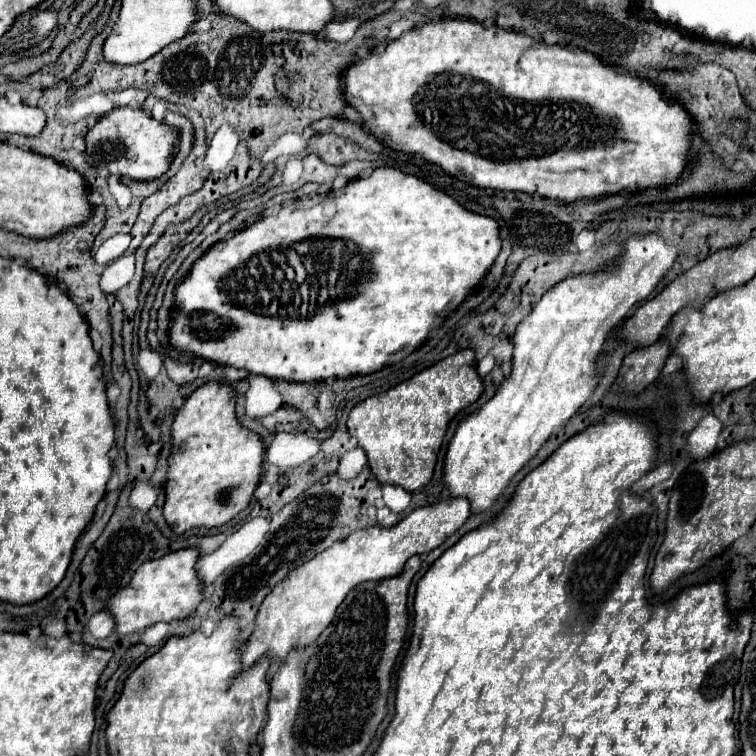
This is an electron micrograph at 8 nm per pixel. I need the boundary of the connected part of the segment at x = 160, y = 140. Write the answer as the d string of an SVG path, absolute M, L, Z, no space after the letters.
M118 108L102 116L86 134L86 154L92 156L94 160L100 160L100 168L106 168L110 174L118 176L128 176L132 180L154 180L162 176L172 158L174 158L174 146L178 148L178 132L170 128L164 122L156 122L148 112L144 110L132 110L132 108Z

